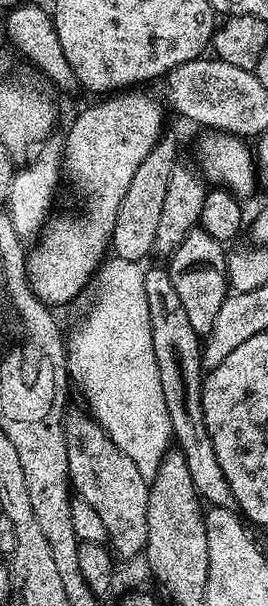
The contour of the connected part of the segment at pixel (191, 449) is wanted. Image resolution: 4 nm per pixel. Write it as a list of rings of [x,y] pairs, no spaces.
[[[162,265],[145,269],[145,296],[149,296],[149,324],[153,332],[153,356],[157,356],[157,372],[161,372],[161,392],[165,392],[165,408],[169,408],[171,433],[177,448],[189,464],[195,491],[210,507],[235,506],[233,488],[225,480],[225,472],[217,462],[213,440],[203,419],[203,379],[205,367],[201,351],[201,335],[189,324],[185,307],[173,288],[173,280]]]

